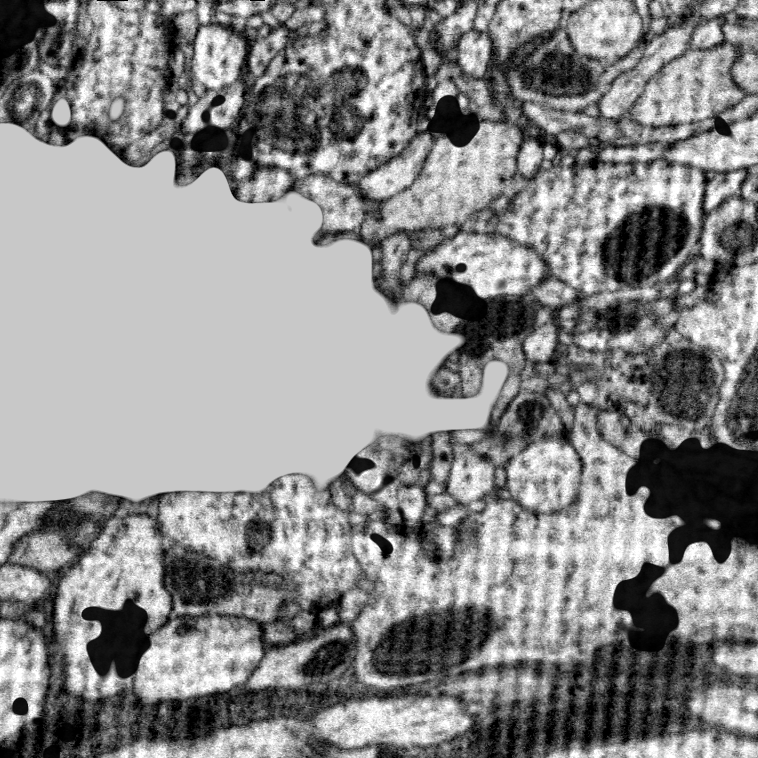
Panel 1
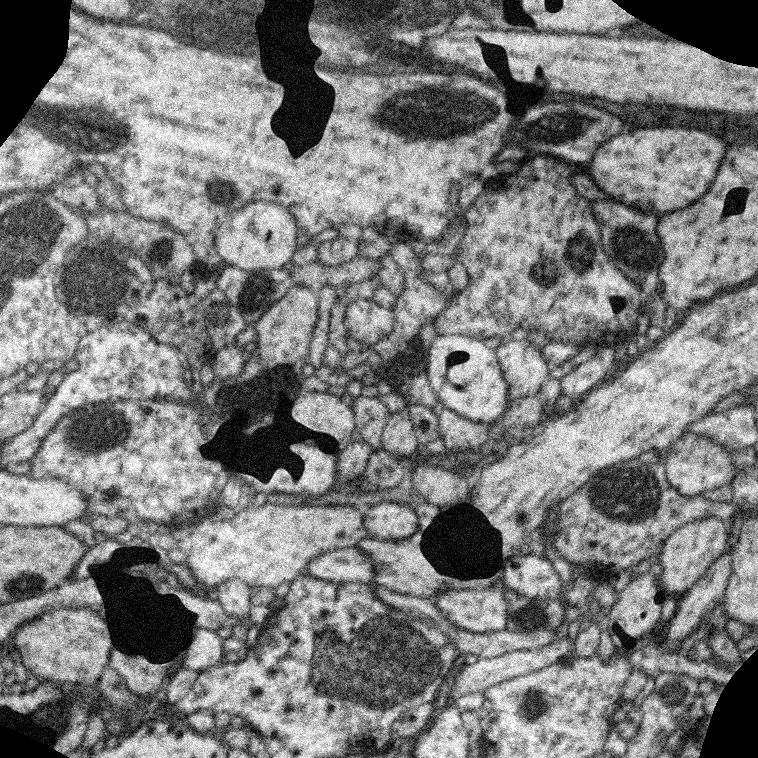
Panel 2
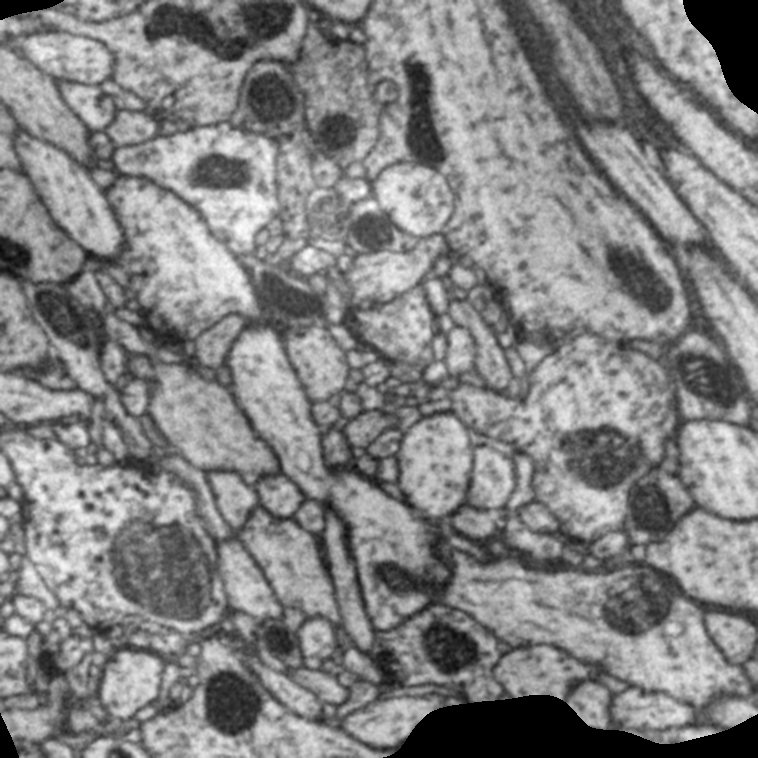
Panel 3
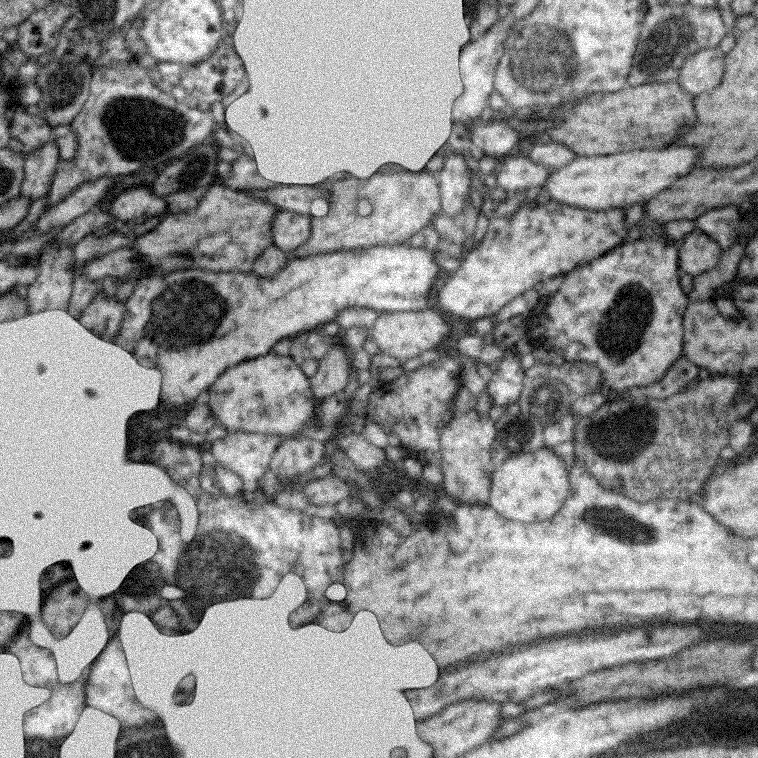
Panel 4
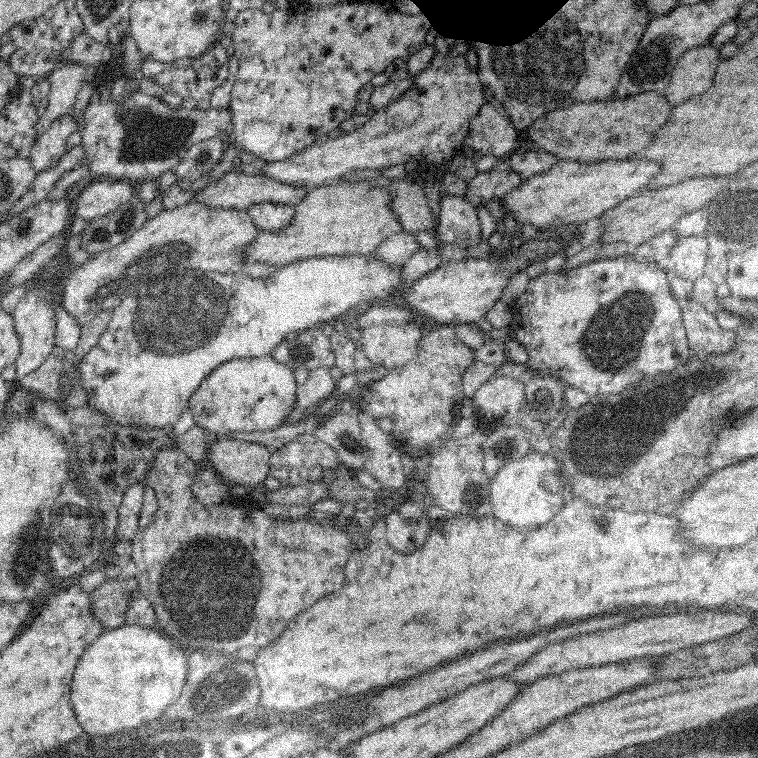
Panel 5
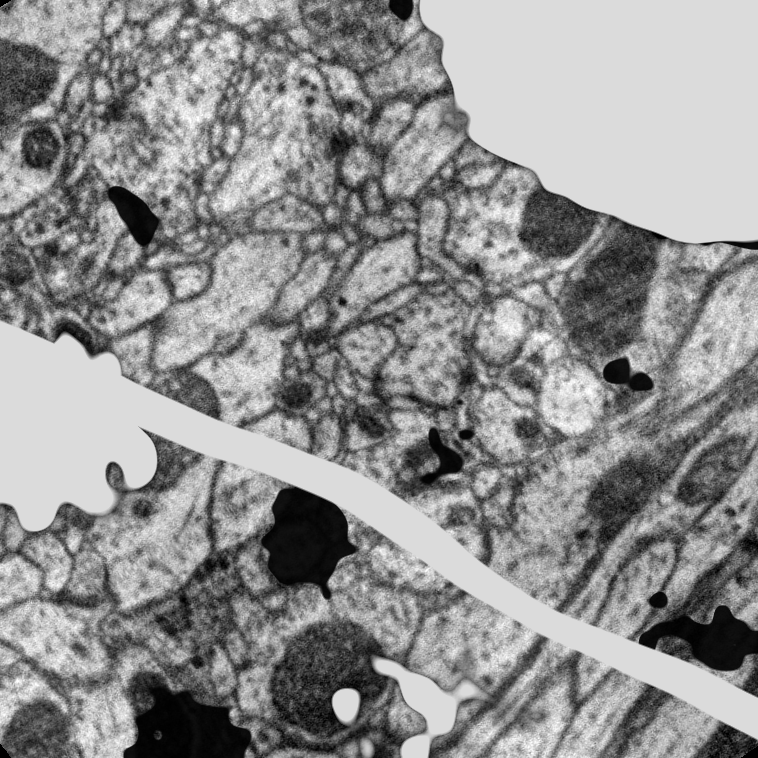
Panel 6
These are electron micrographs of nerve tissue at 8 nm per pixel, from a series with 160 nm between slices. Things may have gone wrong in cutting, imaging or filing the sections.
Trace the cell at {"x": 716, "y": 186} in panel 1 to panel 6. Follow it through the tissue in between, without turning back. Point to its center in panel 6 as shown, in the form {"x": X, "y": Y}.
{"x": 547, "y": 211}

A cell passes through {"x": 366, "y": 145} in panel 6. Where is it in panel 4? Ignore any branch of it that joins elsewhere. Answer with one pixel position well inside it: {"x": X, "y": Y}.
{"x": 518, "y": 174}

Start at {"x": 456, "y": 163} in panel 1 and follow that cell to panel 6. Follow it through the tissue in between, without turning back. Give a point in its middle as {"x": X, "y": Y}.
{"x": 249, "y": 272}

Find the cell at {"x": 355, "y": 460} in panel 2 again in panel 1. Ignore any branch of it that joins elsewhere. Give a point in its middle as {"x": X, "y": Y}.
{"x": 395, "y": 248}

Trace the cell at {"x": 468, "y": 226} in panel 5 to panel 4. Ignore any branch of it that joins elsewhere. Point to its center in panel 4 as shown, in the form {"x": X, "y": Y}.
{"x": 455, "y": 183}

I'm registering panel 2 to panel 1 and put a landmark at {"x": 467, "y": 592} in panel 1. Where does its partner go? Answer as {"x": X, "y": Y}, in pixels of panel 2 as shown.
{"x": 358, "y": 149}

